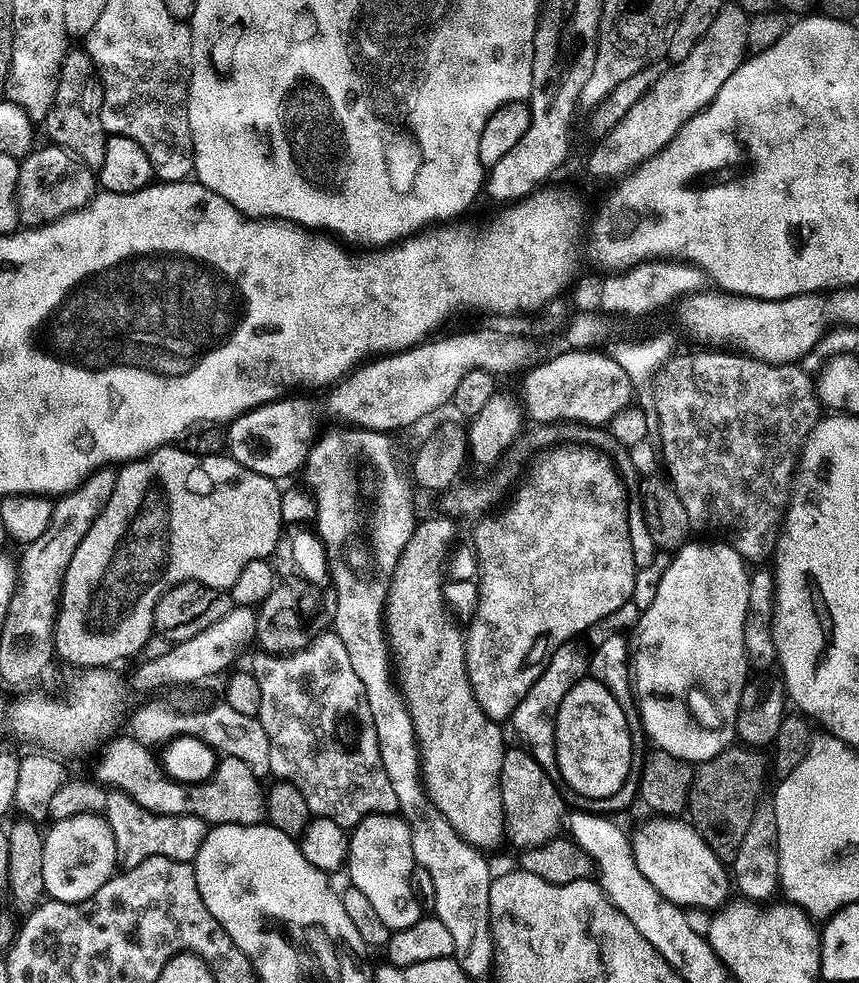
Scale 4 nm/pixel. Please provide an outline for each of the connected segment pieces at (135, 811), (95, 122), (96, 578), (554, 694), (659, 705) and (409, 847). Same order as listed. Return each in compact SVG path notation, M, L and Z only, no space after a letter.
M109 791L106 810L102 813L114 834L116 863L124 868L138 866L151 856L165 856L171 860L195 861L198 850L206 838L209 825L197 816L156 816L150 810L138 806L134 798L125 792Z
M69 50L64 55L60 67L58 90L54 94L54 102L48 111L48 117L42 122L42 128L48 131L48 136L57 148L66 149L88 168L98 170L102 166L102 157L106 154L108 136L102 126L102 98L104 87L96 74L96 67L87 51Z
M165 446L155 448L154 451L141 456L138 460L127 461L116 473L114 494L110 494L110 502L106 502L102 514L94 518L90 530L86 530L86 538L78 542L78 550L74 550L74 558L70 558L70 566L64 575L64 586L60 591L60 608L56 611L55 655L59 659L61 656L68 664L78 664L78 668L82 670L116 666L119 660L124 660L127 656L142 651L144 643L154 636L152 619L156 603L174 586L185 584L187 580L197 580L198 583L206 586L231 590L234 582L238 582L238 574L242 574L246 562L268 560L274 552L284 524L280 509L281 493L282 488L277 481L271 480L269 476L258 474L254 470L246 470L246 466L242 466L227 454L195 456L187 452L183 446Z
M580 638L567 640L565 644L558 646L558 650L554 650L546 670L540 675L538 682L534 682L530 690L526 690L522 702L518 702L510 717L510 725L512 724L517 738L521 740L517 741L531 752L534 762L538 762L542 770L546 770L550 782L558 786L564 784L564 779L556 765L556 715L565 694L589 675L590 648L582 641Z
M689 542L682 545L671 557L668 569L660 576L660 581L656 584L656 593L652 596L652 601L643 605L640 621L637 622L634 635L634 655L630 664L634 669L634 695L640 709L640 720L644 723L644 734L649 741L652 740L657 749L666 754L674 754L674 758L682 758L689 762L703 762L714 758L723 748L729 748L737 739L736 719L740 709L740 699L742 690L750 679L750 669L747 658L743 652L742 632L743 623L746 621L747 590L750 575L749 565L744 559L732 549L731 546L723 542L708 542L712 544L695 544Z
M376 812L362 818L356 827L351 829L348 837L348 862L346 873L351 887L362 890L374 906L378 918L386 922L389 930L414 926L422 919L422 909L414 890L410 886L410 874L416 869L414 846L410 826L403 816L391 812Z

